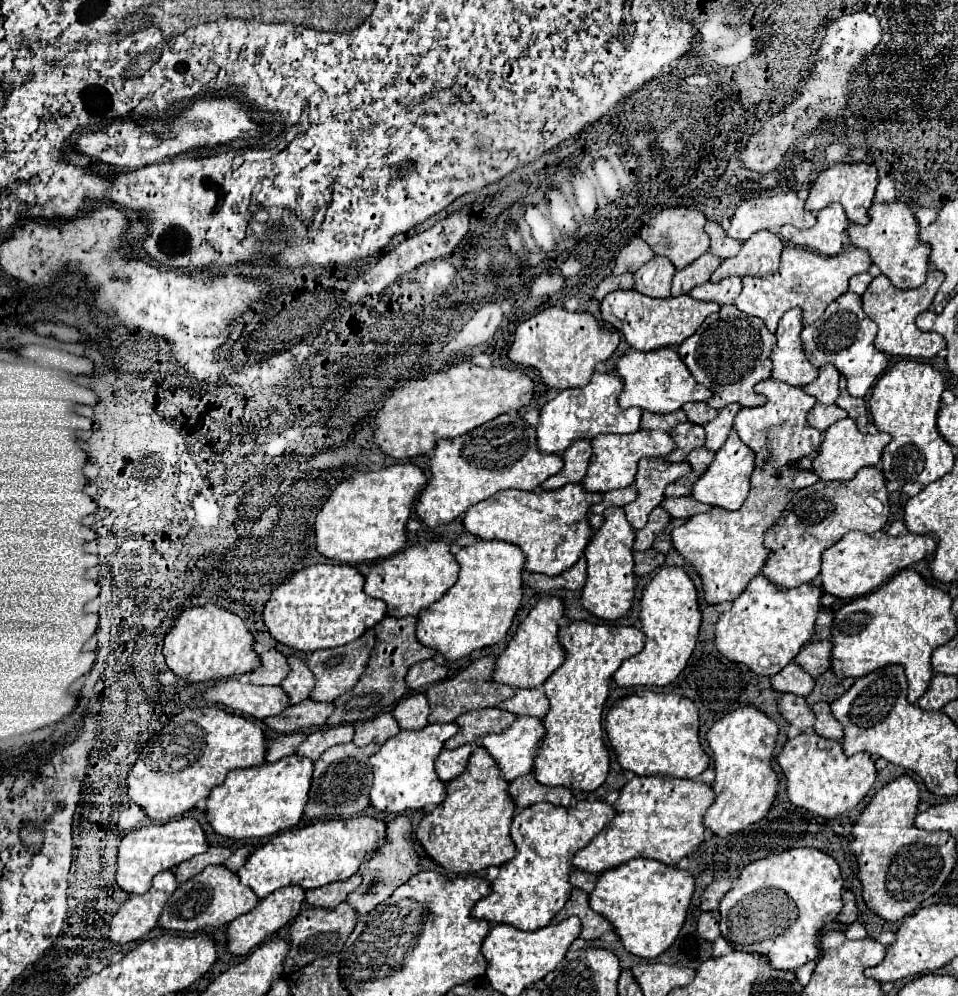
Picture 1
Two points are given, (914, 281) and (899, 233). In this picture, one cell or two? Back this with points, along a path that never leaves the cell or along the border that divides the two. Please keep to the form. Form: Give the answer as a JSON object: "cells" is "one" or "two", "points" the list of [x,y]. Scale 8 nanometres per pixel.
{"cells":"one","points":[[918,273]]}

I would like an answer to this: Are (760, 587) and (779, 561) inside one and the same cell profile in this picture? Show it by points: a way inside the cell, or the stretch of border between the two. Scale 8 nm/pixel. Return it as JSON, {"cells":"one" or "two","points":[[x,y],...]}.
{"cells":"two","points":[[761,573],[763,574],[763,576],[768,577],[768,579],[779,590],[790,590],[796,587],[801,587],[803,584],[812,583]]}

